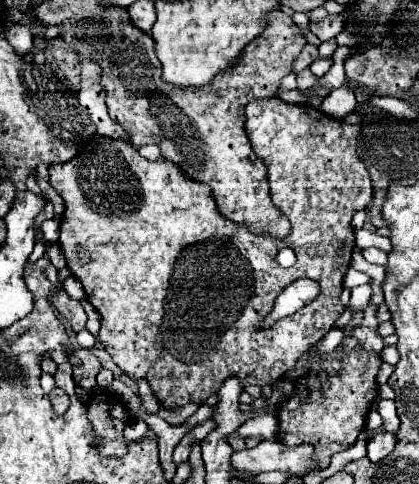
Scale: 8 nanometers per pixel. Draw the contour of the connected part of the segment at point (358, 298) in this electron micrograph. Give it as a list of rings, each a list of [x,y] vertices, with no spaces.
[[[369,284],[355,286],[355,288],[351,290],[351,302],[349,302],[349,308],[353,308],[353,310],[355,310],[355,306],[357,306],[357,310],[359,310],[359,308],[367,308],[369,298],[371,298],[371,286],[369,286]]]

